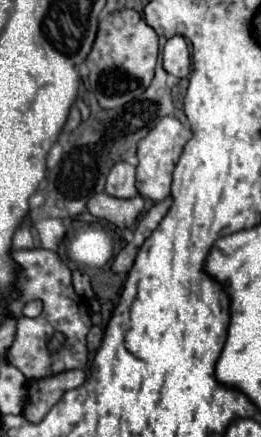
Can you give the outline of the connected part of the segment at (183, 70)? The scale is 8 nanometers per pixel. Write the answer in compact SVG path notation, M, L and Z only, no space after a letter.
M173 36L167 40L163 48L163 68L177 78L185 78L191 72L189 48L183 36Z

